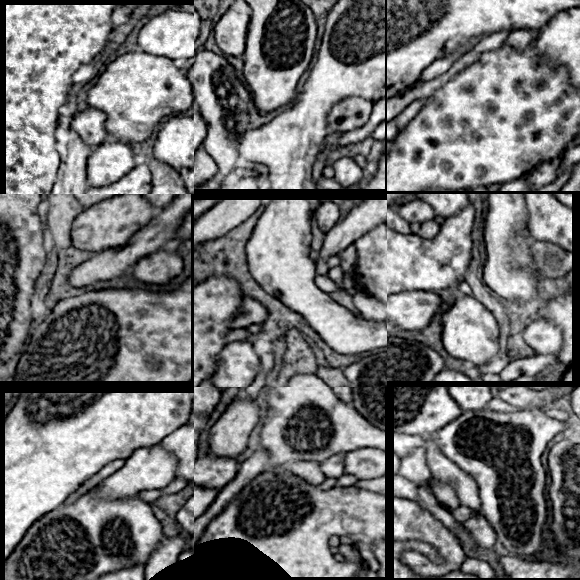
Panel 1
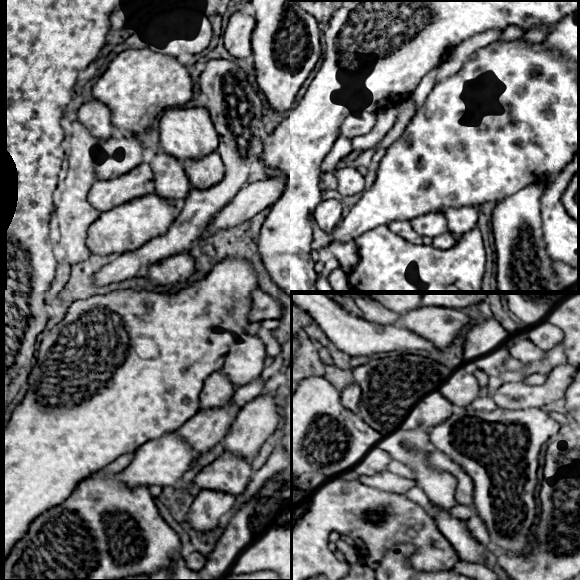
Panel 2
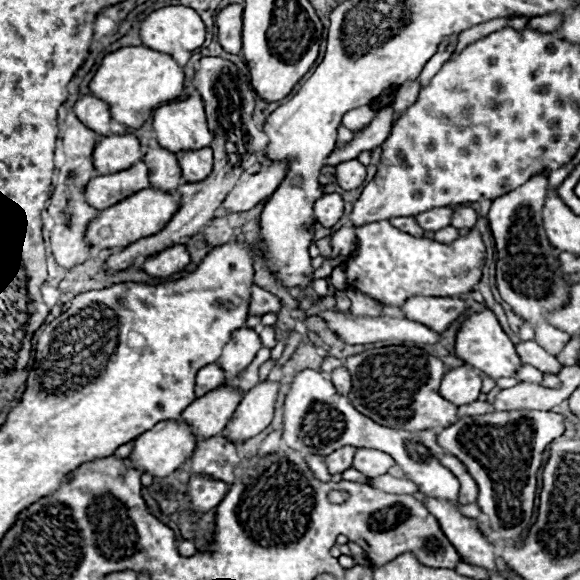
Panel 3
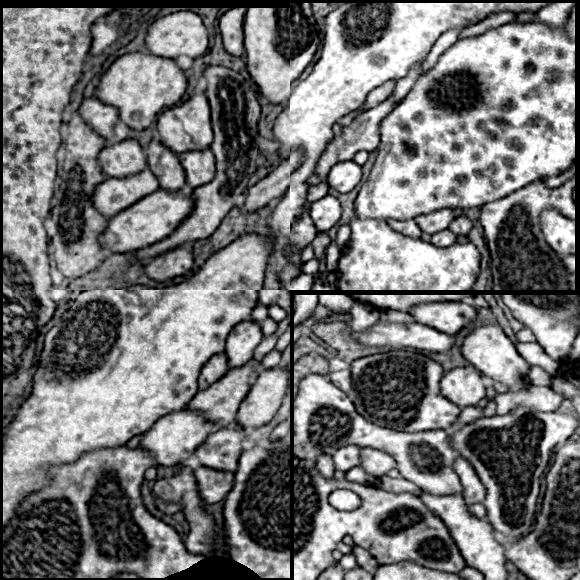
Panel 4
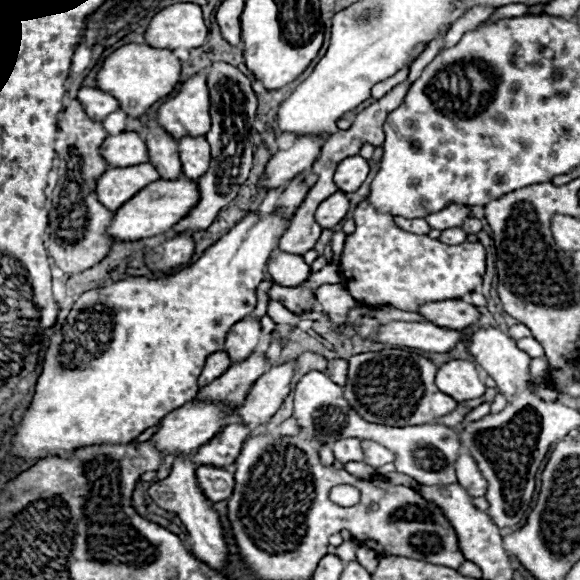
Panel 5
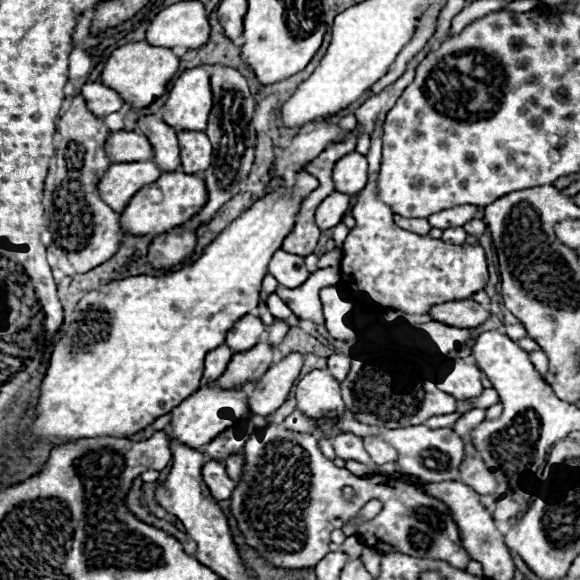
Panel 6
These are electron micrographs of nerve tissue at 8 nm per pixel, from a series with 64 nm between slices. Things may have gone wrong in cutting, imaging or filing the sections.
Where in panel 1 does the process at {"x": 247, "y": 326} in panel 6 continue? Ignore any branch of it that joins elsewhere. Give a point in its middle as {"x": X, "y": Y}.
{"x": 237, "y": 366}

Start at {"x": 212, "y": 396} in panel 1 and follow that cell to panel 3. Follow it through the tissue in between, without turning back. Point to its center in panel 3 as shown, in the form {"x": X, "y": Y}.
{"x": 212, "y": 377}

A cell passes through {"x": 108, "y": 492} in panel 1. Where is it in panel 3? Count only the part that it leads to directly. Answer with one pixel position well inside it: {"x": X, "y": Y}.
{"x": 161, "y": 452}

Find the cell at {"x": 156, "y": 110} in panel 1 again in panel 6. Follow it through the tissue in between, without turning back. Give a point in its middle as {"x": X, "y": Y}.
{"x": 142, "y": 73}

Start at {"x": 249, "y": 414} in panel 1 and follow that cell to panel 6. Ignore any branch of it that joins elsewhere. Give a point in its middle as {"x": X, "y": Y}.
{"x": 274, "y": 388}

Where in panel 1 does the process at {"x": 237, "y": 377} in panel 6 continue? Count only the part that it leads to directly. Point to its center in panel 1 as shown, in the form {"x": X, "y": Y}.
{"x": 189, "y": 444}

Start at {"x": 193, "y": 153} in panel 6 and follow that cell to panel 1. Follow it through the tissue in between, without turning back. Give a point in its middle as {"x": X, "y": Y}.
{"x": 201, "y": 168}

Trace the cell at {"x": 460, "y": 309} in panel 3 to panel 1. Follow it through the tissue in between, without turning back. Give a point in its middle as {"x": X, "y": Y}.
{"x": 410, "y": 310}

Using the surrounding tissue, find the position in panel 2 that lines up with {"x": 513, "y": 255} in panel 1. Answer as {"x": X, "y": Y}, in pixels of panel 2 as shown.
{"x": 526, "y": 272}

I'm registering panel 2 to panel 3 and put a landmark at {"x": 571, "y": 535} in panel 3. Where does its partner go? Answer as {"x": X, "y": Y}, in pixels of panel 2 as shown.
{"x": 572, "y": 536}

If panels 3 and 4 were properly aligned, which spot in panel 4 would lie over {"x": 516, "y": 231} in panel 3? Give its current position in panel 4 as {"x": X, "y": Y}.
{"x": 511, "y": 234}

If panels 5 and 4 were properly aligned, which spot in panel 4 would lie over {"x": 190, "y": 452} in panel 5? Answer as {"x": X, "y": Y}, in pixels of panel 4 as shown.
{"x": 192, "y": 449}

